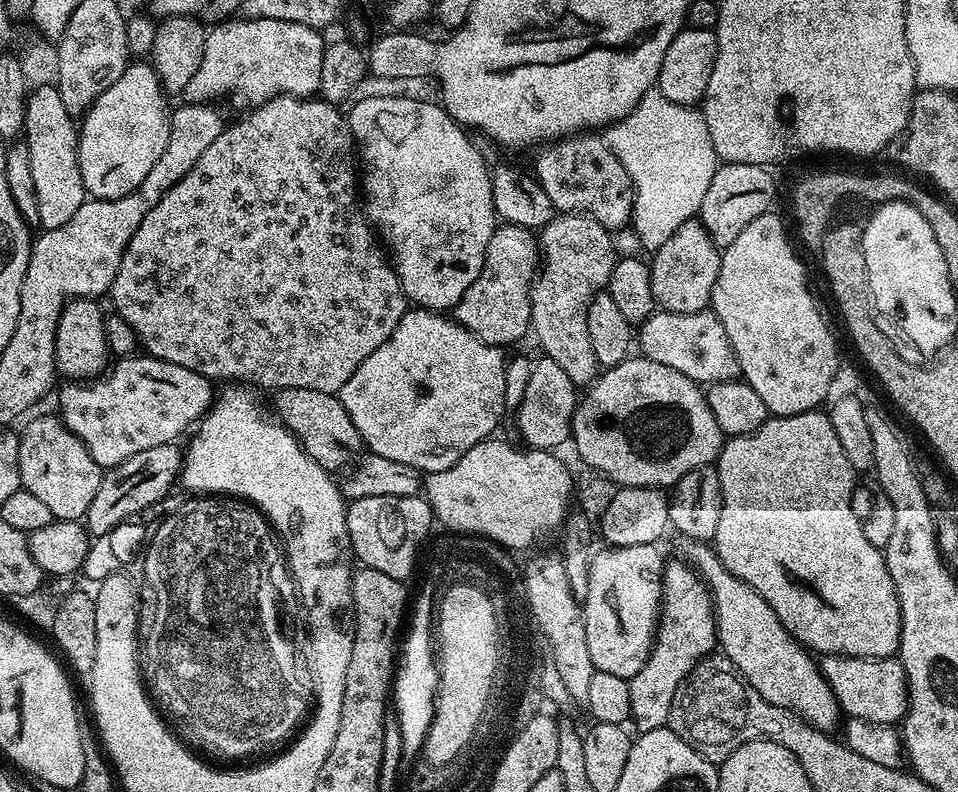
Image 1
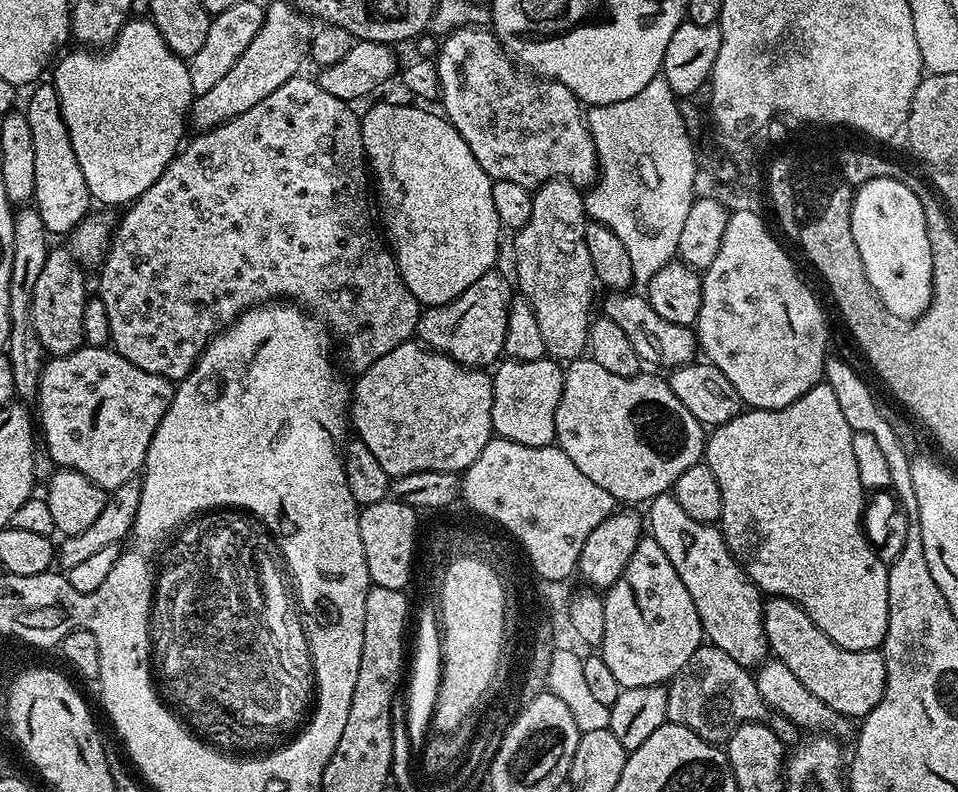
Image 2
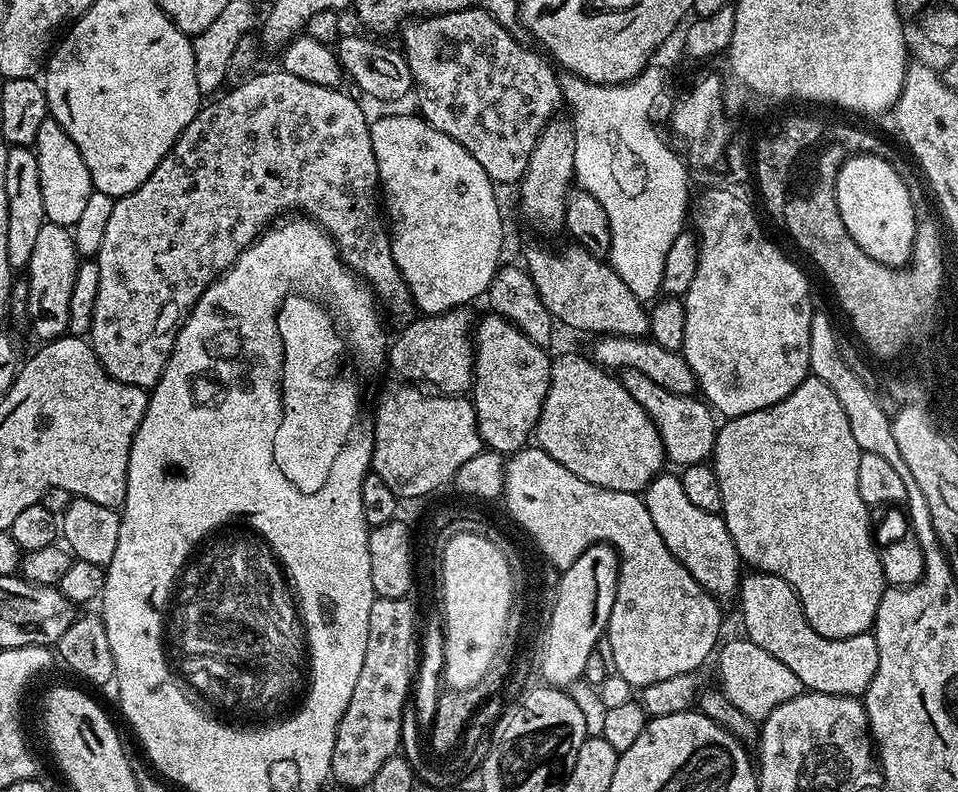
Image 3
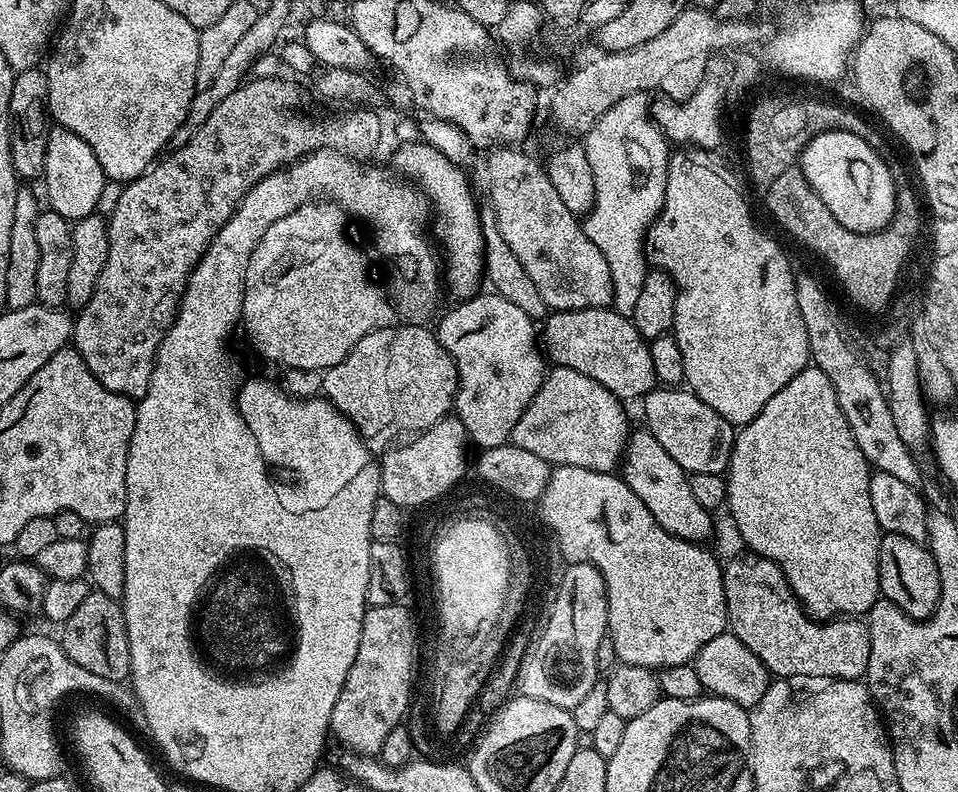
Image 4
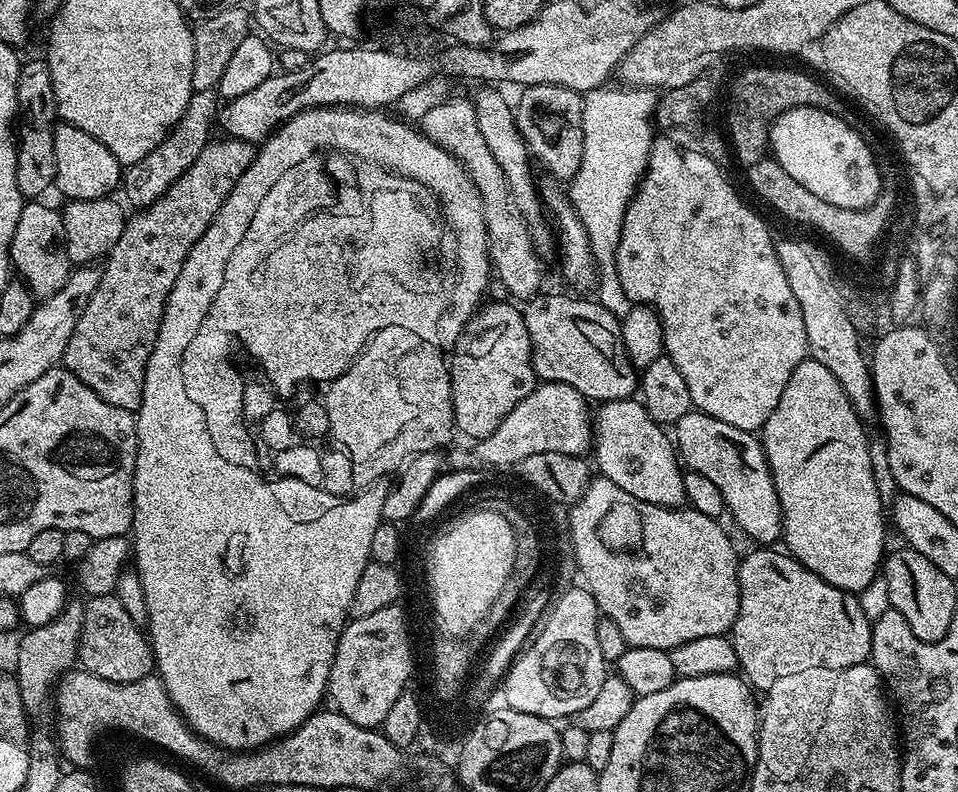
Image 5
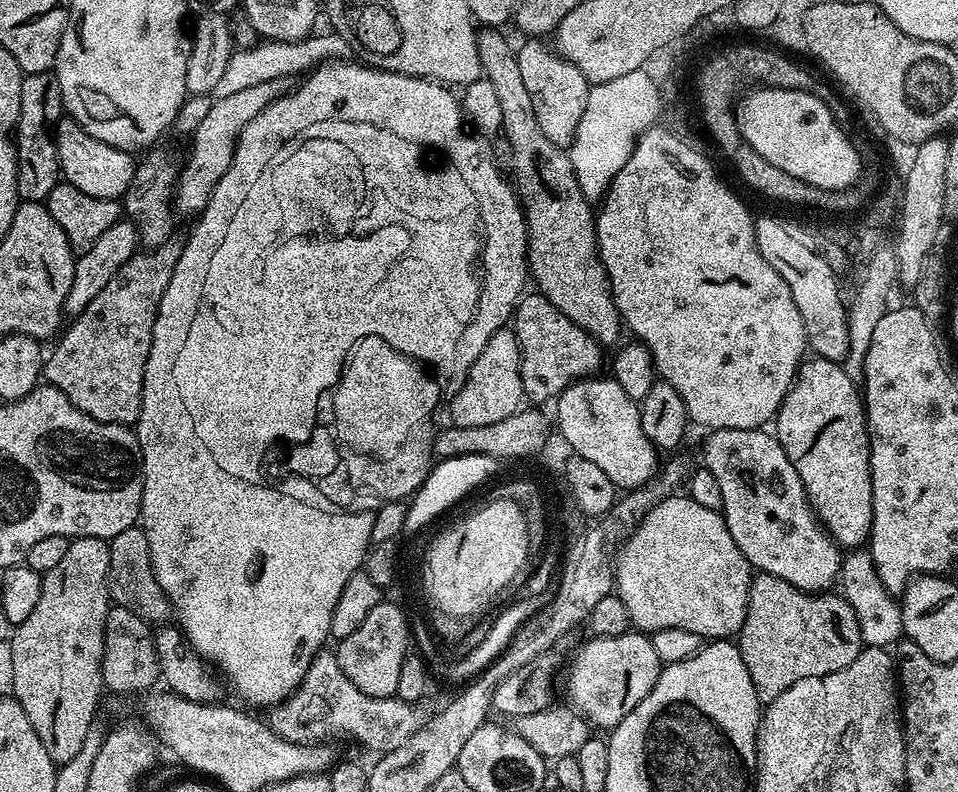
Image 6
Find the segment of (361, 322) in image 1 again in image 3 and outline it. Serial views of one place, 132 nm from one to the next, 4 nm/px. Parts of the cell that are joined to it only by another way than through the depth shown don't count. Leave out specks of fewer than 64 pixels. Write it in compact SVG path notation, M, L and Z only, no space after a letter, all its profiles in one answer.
M283 70L260 72L257 76L254 75L241 79L237 83L241 84L237 88L230 89L228 93L225 91L223 94L209 99L212 101L209 104L207 101L201 107L198 115L190 122L190 126L186 126L182 130L178 142L174 142L174 146L166 154L166 158L162 158L162 162L158 162L154 174L150 174L150 178L146 178L146 182L142 182L142 186L138 186L138 190L119 197L115 201L110 218L107 219L101 248L98 249L94 257L98 266L98 298L94 298L94 318L92 319L90 343L98 362L118 382L126 382L130 386L150 390L160 381L166 370L166 362L172 357L176 333L179 332L184 319L188 317L190 309L196 305L196 300L202 298L202 294L242 255L246 248L252 245L252 241L263 236L269 225L285 214L303 214L307 219L315 220L332 237L345 264L372 289L377 301L382 305L383 311L387 313L390 320L390 315L392 315L396 326L412 323L417 315L418 309L412 300L407 282L402 278L402 274L394 262L390 232L382 219L382 208L378 203L380 175L378 174L378 162L374 158L374 146L370 142L370 120L369 117L364 117L359 102L354 97L347 96L340 88L314 86L314 82L294 78L294 74Z

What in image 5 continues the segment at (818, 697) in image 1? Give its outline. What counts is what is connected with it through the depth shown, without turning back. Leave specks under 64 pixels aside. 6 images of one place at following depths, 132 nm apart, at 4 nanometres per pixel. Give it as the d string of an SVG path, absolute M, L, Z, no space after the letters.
M639 399L605 400L594 412L594 453L599 475L650 506L678 508L685 503L684 473L674 440L650 418Z

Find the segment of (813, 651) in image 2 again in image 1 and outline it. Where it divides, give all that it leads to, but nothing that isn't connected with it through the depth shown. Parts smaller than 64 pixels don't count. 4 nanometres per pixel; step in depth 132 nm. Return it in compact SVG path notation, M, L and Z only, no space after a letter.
M824 656L819 661L820 672L826 678L834 698L840 704L841 713L848 718L862 718L866 722L878 722L896 726L908 712L908 679L902 662L896 656L886 658L862 658L861 656Z

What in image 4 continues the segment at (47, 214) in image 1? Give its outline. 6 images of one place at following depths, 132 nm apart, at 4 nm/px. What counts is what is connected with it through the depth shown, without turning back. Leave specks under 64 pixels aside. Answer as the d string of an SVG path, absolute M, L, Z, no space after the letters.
M59 126L49 127L42 185L48 191L47 207L51 211L62 214L62 218L69 222L93 215L97 211L105 181L102 166L98 166L98 158L94 158L94 150L90 150L90 146L86 146L78 134Z

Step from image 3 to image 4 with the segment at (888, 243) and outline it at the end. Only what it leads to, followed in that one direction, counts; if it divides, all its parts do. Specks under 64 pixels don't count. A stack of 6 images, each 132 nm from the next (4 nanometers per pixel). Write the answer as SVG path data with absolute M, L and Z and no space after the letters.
M822 132L805 145L798 165L814 194L847 230L865 234L881 232L891 222L896 209L896 187L891 172L862 138L848 132Z

